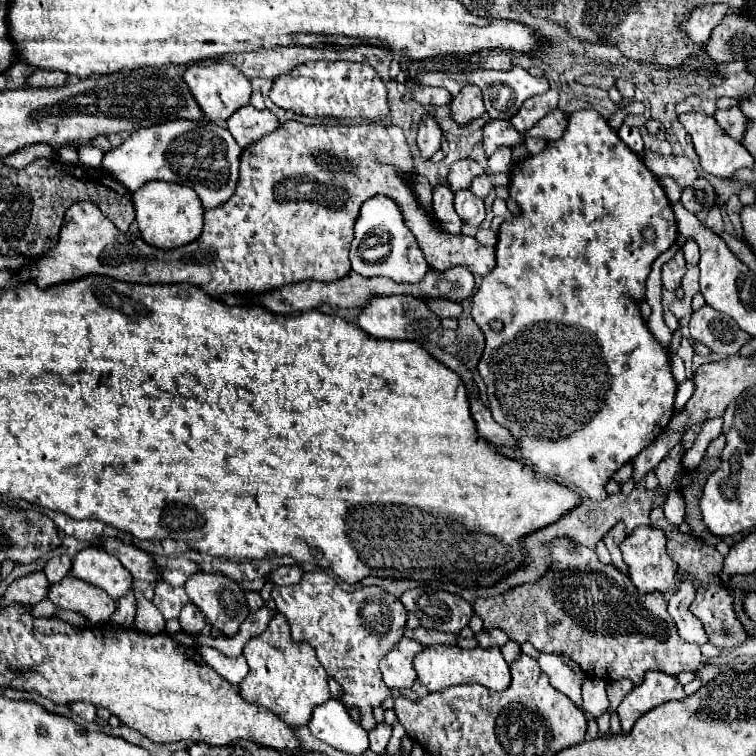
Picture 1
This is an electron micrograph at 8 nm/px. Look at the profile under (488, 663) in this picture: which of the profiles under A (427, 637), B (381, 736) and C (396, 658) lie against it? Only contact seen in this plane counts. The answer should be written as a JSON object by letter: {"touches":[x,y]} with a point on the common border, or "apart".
{"A":{"touches":[440,643]},"B":"apart","C":{"touches":[413,663]}}

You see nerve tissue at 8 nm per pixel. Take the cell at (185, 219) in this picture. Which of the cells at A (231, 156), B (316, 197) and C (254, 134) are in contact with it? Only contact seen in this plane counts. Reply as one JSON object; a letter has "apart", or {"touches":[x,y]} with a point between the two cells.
{"A":{"touches":[176,183]},"B":{"touches":[175,247]},"C":"apart"}

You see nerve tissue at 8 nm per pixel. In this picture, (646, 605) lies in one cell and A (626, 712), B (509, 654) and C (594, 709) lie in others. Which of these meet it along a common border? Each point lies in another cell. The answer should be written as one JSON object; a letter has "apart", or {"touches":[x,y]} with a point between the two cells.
{"A":{"touches":[658,671]},"B":{"touches":[515,641]},"C":{"touches":[598,677]}}

